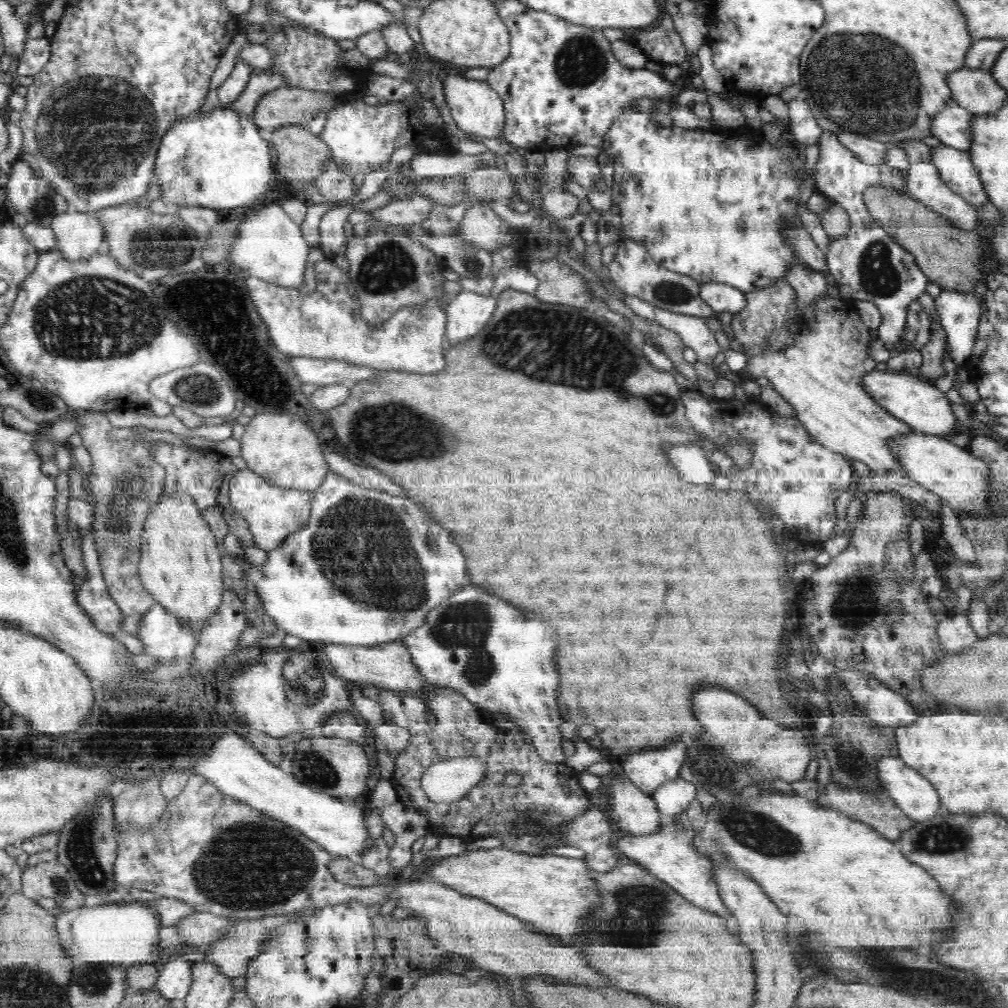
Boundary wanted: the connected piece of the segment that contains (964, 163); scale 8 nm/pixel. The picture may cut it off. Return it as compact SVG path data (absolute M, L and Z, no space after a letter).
M945 145L932 149L930 161L937 167L938 174L956 193L966 199L976 210L988 204L984 183L978 169L967 151Z

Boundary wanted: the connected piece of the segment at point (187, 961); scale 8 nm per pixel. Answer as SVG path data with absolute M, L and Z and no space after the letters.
M172 957L159 965L159 975L154 988L168 1000L185 998L193 981L193 958Z

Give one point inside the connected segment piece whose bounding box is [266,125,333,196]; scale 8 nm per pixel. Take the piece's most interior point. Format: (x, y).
(302, 157)

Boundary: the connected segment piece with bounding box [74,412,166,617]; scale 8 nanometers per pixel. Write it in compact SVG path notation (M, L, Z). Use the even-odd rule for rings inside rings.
M89 412L76 417L82 446L92 459L92 470L87 479L96 499L96 516L91 522L91 534L99 553L99 566L107 590L119 606L122 615L144 615L154 604L155 598L142 587L139 579L139 561L142 555L142 533L147 511L164 493L165 468L154 460L146 442L136 440L145 427L114 427L106 414Z

